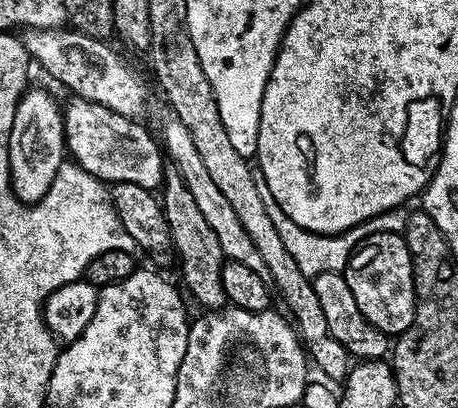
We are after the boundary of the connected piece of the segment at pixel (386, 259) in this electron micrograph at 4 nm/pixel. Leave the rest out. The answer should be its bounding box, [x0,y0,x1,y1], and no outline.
[347,231,415,337]

